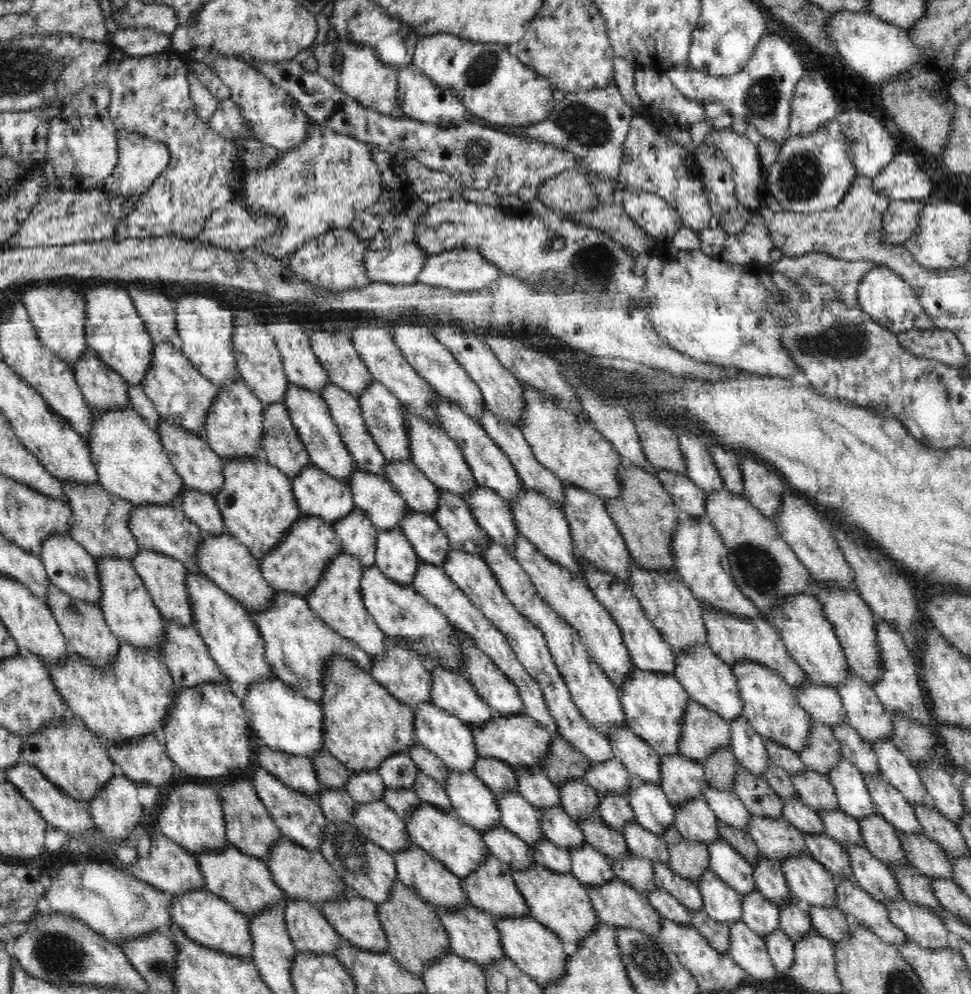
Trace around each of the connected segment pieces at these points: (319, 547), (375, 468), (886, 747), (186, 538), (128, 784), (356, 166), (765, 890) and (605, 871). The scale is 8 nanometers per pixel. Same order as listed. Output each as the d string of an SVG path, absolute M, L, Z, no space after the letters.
M302 515L291 524L279 543L261 558L260 570L264 580L275 591L292 592L304 597L321 579L330 559L342 551L341 542L330 523L314 515Z
M328 383L321 390L319 395L324 399L325 404L328 405L330 416L332 416L332 420L338 425L339 433L343 438L342 442L352 453L353 462L364 471L383 476L383 470L385 469L388 460L384 458L379 446L374 442L374 439L371 437L371 434L365 425L362 409L357 397L346 392L346 390L334 383Z
M878 740L871 746L885 781L902 793L912 804L935 806L933 798L927 793L910 759L892 742Z
M179 500L164 504L142 503L142 506L134 504L134 510L129 514L128 528L140 546L176 558L186 565L188 571L206 577L206 574L201 572L200 564L195 562L195 552L204 538L204 532L197 524L186 518Z
M114 776L89 800L96 830L110 842L128 839L130 831L142 818L137 785L126 776Z
M312 121L308 126L307 126L307 137L298 145L298 146L293 146L292 148L289 148L287 151L282 152L282 155L280 155L277 158L277 161L269 167L264 167L264 168L255 168L255 169L245 169L244 174L243 174L243 183L245 184L243 186L243 192L242 195L246 199L246 205L254 211L254 213L264 213L265 214L274 214L276 217L280 217L281 222L283 223L281 225L281 230L277 231L276 235L273 235L271 238L268 238L266 241L263 241L262 244L256 245L255 247L259 252L264 252L265 254L268 254L269 256L274 256L275 258L278 258L279 260L282 259L286 254L292 254L296 252L296 250L300 250L302 248L302 245L306 244L308 242L308 239L312 237L316 237L319 235L326 235L328 232L334 230L334 229L339 229L340 227L348 227L352 222L355 221L355 218L362 212L366 212L368 208L370 208L375 202L378 202L378 197L382 194L382 185L381 185L381 174L380 174L380 169L378 168L378 165L376 162L373 161L373 156L371 155L371 149L370 146L368 146L368 143L356 140L354 137L348 136L348 135L343 135L340 133L337 133L335 130L332 130L331 128L328 127L323 127L322 125L319 125L315 121Z
M762 855L758 856L757 863L752 867L754 882L762 895L776 906L792 899L780 861Z
M590 844L572 847L569 850L571 873L588 887L607 883L615 877L612 861Z

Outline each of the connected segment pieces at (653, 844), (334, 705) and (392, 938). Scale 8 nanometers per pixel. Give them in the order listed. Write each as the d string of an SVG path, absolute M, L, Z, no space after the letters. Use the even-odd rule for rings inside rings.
M638 821L625 822L621 833L632 856L642 856L652 862L658 860L664 864L669 861L670 855L668 855L668 848L663 839L647 828L640 826Z
M332 655L325 664L321 676L321 687L323 688L320 706L324 711L324 749L346 766L352 775L378 770L383 760L391 754L406 753L410 750L410 746L418 745L418 739L414 733L414 711L394 698L388 689L360 665L356 665L352 659L344 655Z
M400 879L392 883L388 898L383 903L377 904L377 917L387 936L387 952L405 969L420 978L426 965L429 965L435 958L452 953L447 932L433 906L420 898Z

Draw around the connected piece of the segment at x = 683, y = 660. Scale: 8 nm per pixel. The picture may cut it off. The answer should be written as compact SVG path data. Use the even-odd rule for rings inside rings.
M694 645L683 653L675 654L675 667L672 673L689 694L690 699L718 714L725 722L730 724L738 716L744 716L744 703L739 695L736 677L730 665L720 660L710 645Z

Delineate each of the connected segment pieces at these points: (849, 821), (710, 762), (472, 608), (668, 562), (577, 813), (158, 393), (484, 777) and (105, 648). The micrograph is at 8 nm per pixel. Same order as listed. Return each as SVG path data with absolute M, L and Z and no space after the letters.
M822 809L817 812L822 819L825 833L829 838L836 840L842 847L848 848L848 844L865 846L864 834L860 825L842 809Z
M718 748L704 761L704 777L712 788L734 793L734 778L736 778L738 766L740 764L731 749Z
M420 560L417 564L415 577L413 578L413 587L432 605L434 605L448 620L450 624L458 631L462 631L474 640L474 646L484 651L492 663L498 667L500 672L504 673L518 689L524 708L526 708L527 716L536 720L550 734L558 734L558 726L554 718L550 715L549 708L546 705L543 692L538 686L536 679L532 678L518 660L513 648L507 643L506 635L500 632L490 622L484 613L472 603L472 601L460 590L458 585L445 573L444 567L438 564L430 564Z
M620 465L617 470L617 475L620 479L620 486L623 489L618 495L618 498L610 498L610 500L605 500L604 502L609 515L612 517L617 529L625 540L625 545L631 554L631 558L640 566L644 567L644 569L674 571L674 573L678 574L674 566L671 544L674 531L683 515L679 510L676 510L671 494L667 492L663 482L660 482L660 479L656 475L648 473L642 467Z
M572 778L560 784L558 791L561 806L576 822L596 814L600 817L598 808L600 795L583 779Z
M170 341L153 344L152 366L142 381L143 391L153 402L161 420L202 435L207 410L218 394L219 386L200 375L178 346Z
M478 755L474 774L484 782L484 785L488 786L492 793L518 793L516 772L507 762Z
M54 583L48 585L45 602L47 602L48 608L57 620L60 630L64 633L67 652L79 654L94 666L110 666L110 663L115 659L120 642L118 637L109 629L102 609L98 604L73 599Z

